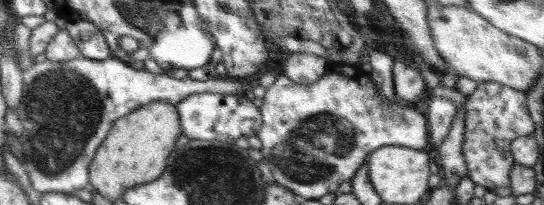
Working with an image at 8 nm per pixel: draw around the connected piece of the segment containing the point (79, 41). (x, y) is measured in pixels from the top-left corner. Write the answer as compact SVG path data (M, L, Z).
M76 20L68 23L65 30L84 58L102 61L112 57L104 35L94 23Z

